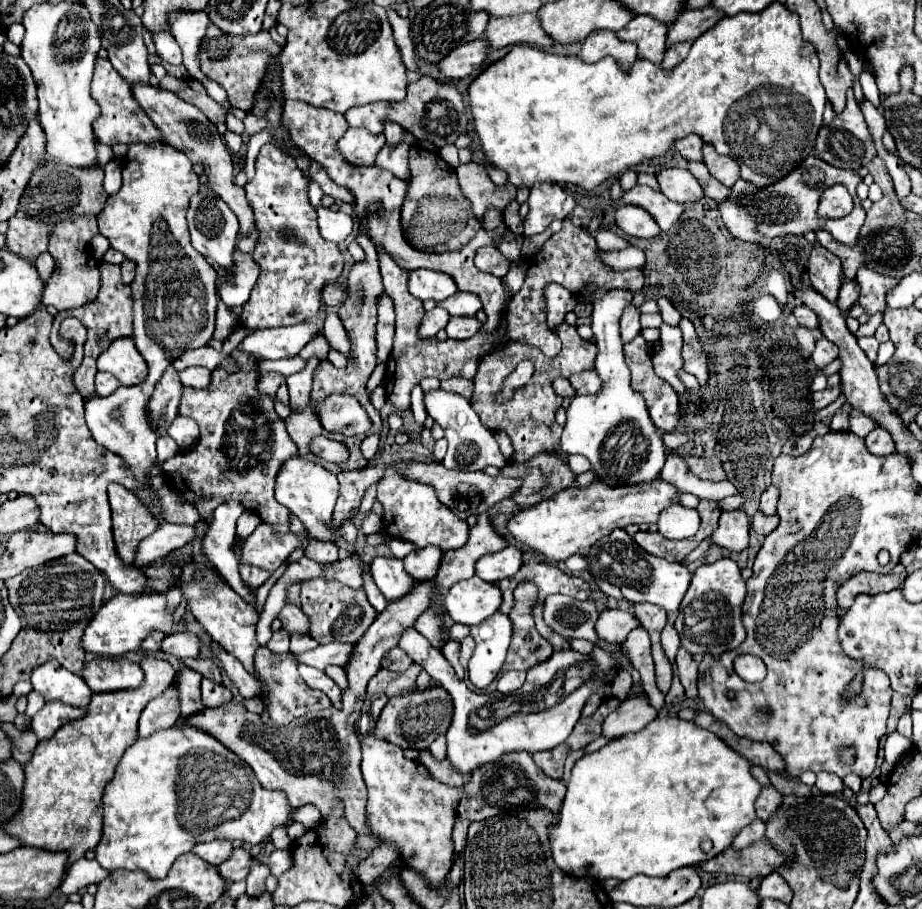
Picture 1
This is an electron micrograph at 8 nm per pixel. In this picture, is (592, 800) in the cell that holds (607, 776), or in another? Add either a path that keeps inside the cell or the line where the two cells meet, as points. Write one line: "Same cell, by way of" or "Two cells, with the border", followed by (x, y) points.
Same cell, by way of (600, 788)

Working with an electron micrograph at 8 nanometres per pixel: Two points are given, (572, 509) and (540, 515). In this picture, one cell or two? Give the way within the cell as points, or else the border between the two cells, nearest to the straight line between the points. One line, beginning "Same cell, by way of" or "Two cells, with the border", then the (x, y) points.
Same cell, by way of (554, 515)

